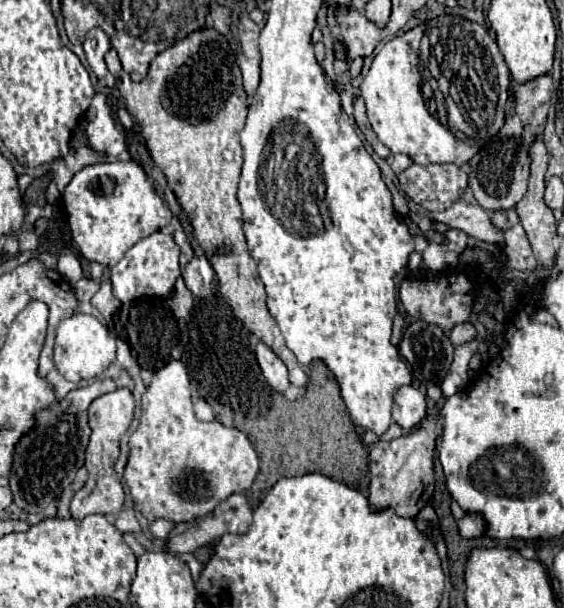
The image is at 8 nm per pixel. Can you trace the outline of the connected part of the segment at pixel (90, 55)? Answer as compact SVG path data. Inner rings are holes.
M91 29L83 41L83 49L87 55L87 63L91 65L93 73L97 75L97 81L103 83L103 87L113 87L115 85L115 77L109 73L107 65L105 65L105 53L111 49L111 41L109 35L105 35L105 31L101 29Z

